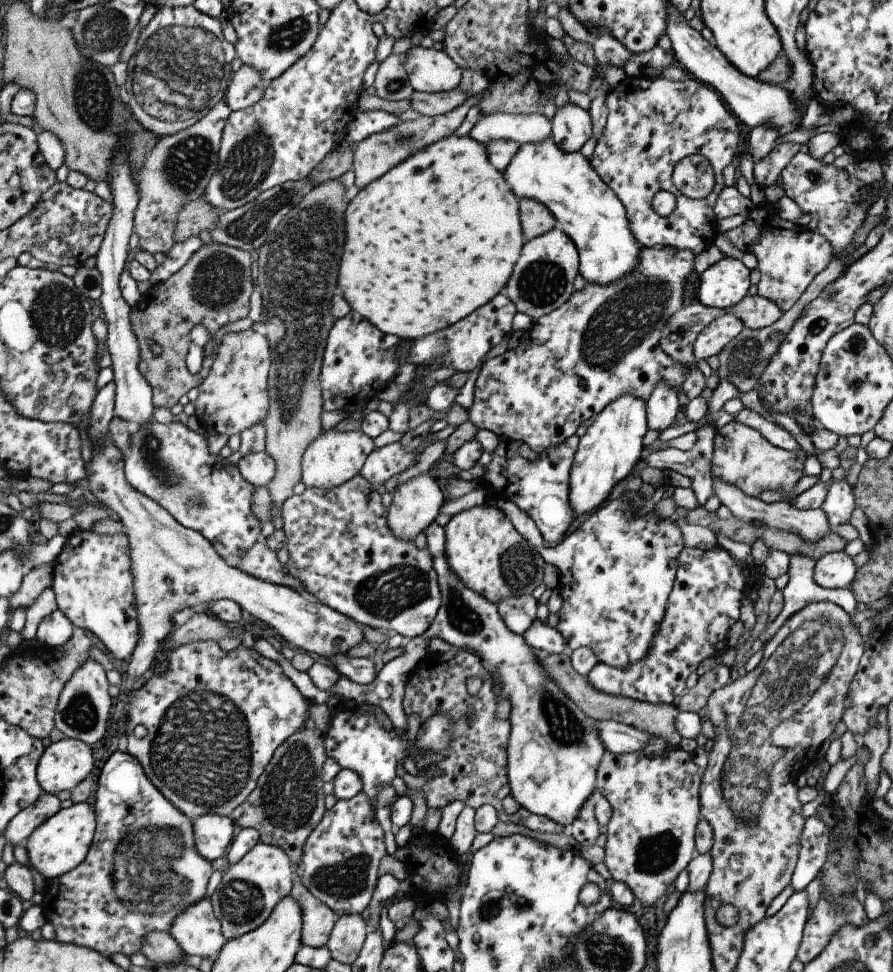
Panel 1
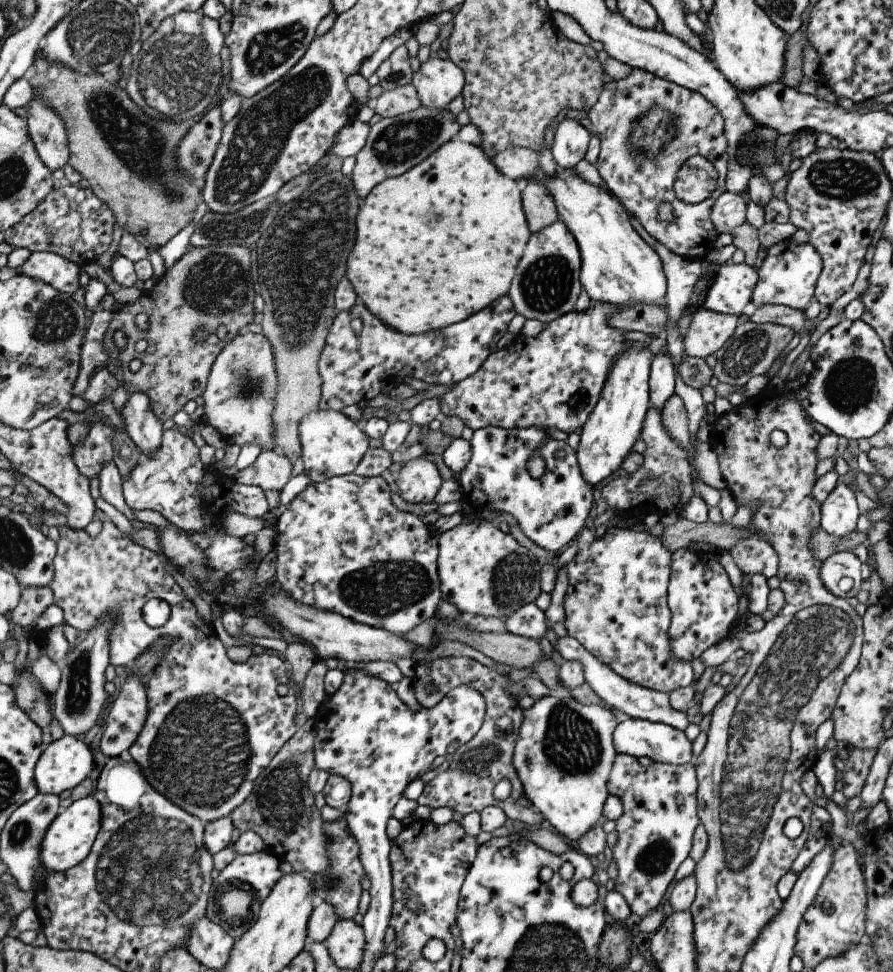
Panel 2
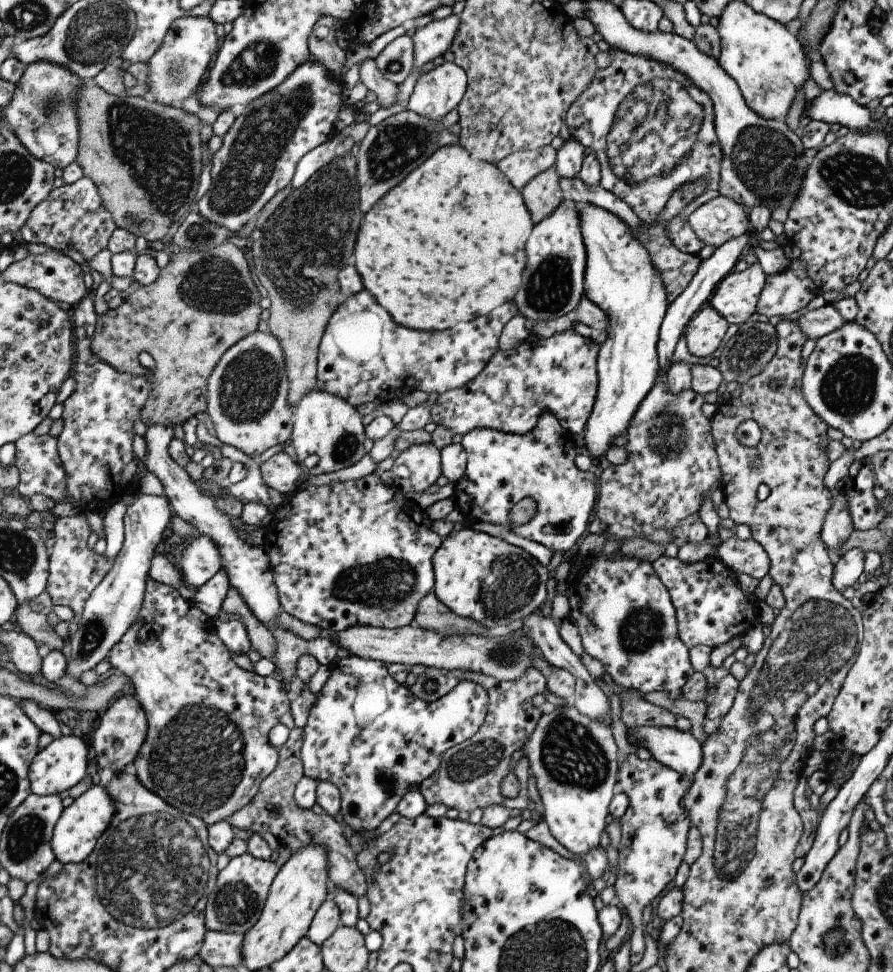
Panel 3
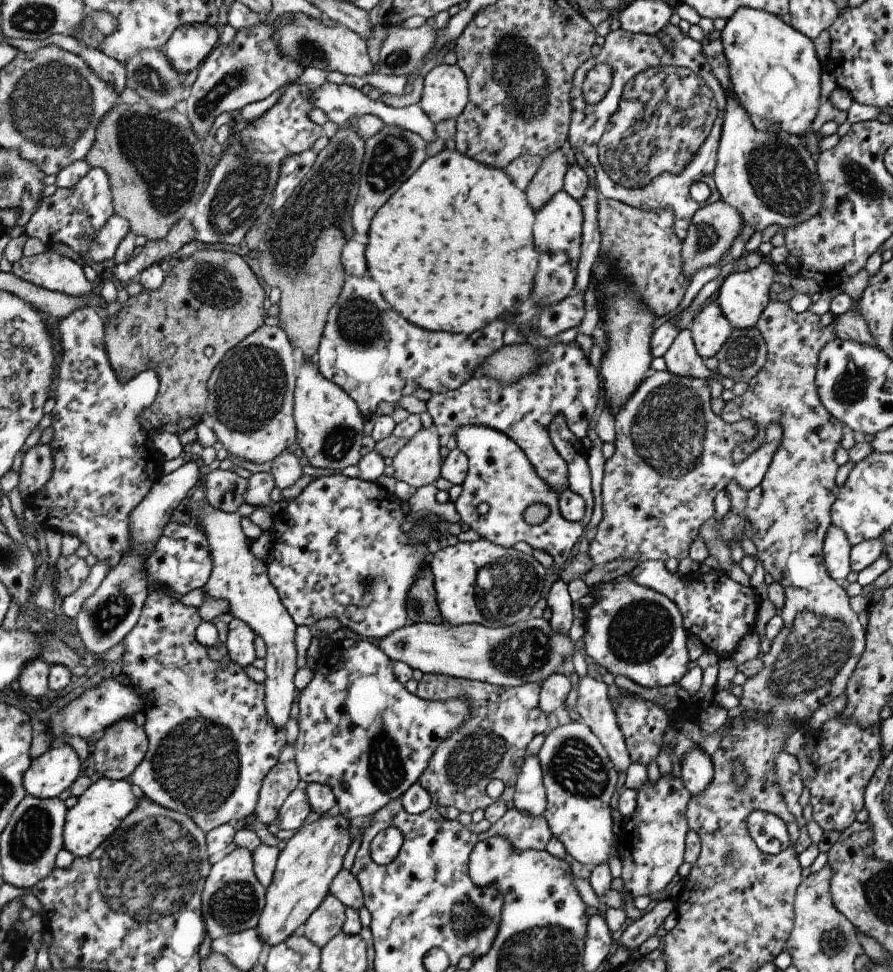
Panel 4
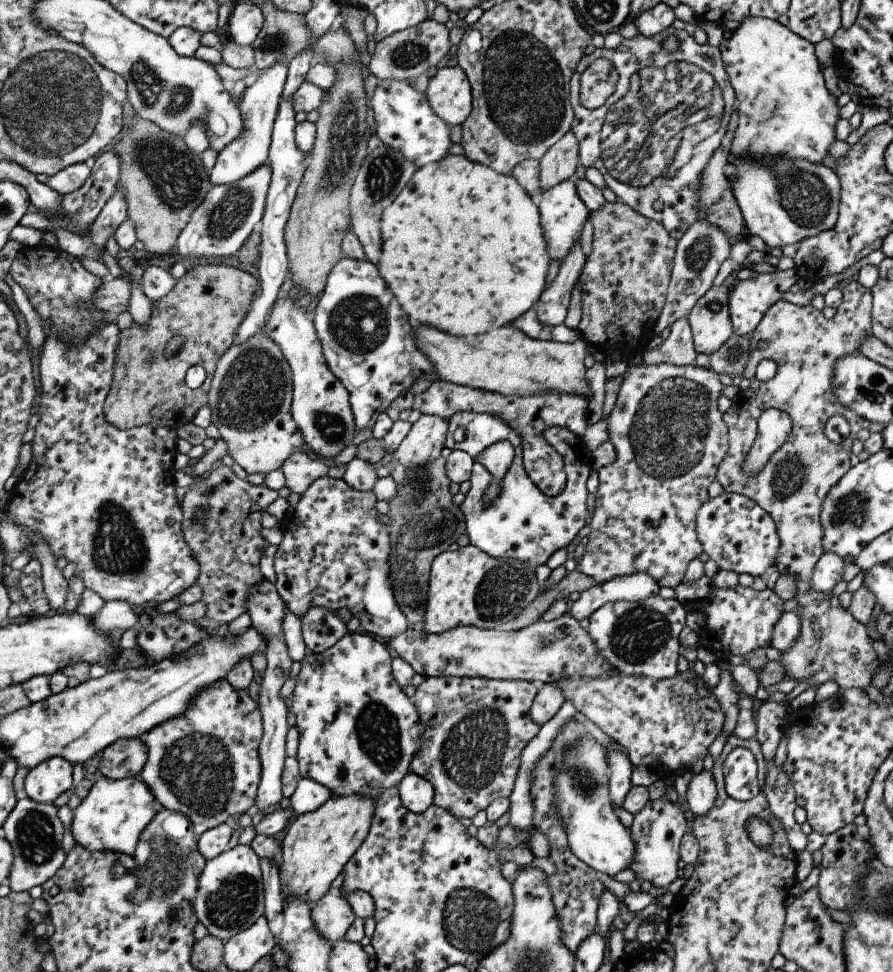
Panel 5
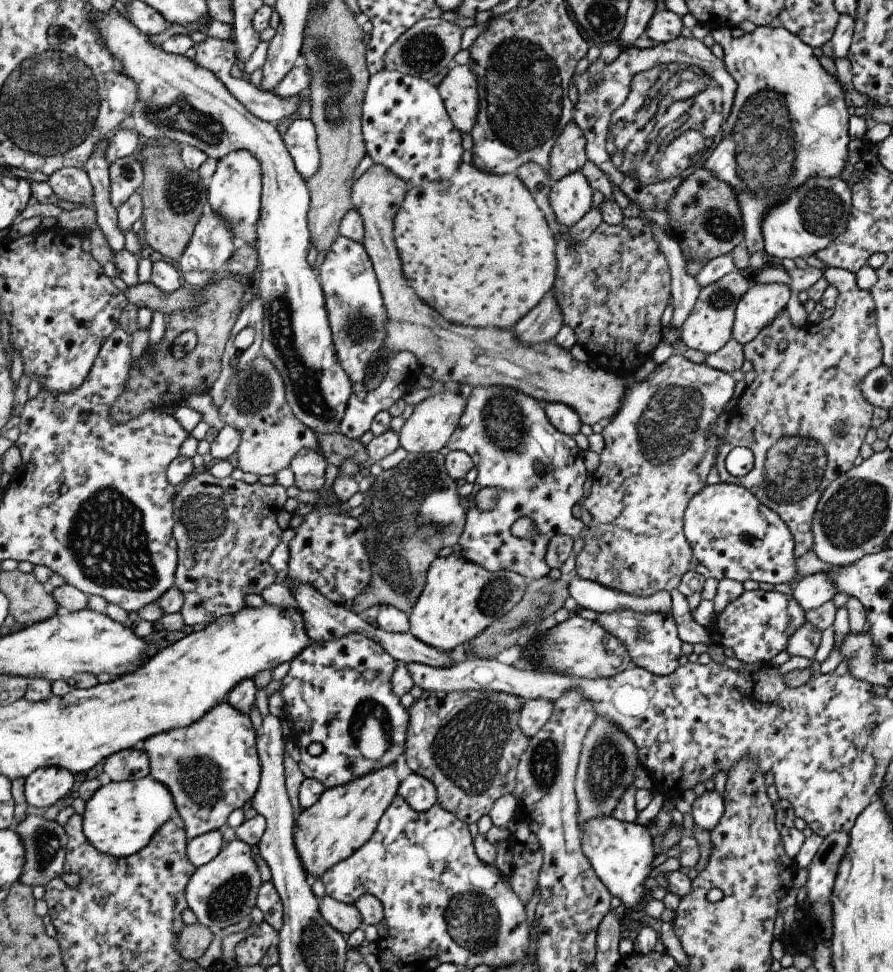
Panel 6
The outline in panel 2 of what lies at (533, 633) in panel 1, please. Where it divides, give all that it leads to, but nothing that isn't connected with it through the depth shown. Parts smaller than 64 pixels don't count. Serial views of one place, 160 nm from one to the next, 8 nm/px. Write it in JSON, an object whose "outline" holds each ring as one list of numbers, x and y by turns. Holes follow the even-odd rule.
{"outline":[[567,635,564,637,550,637,552,650,560,654,563,660,578,660,583,667,584,682,606,704,617,711,621,711,631,719,643,719,652,723,663,723,683,731,691,719,687,718,685,711,673,710,668,703,668,695,664,692,654,691,632,682,627,682,622,676,616,675,608,666,602,665,593,655,590,655,579,642]]}

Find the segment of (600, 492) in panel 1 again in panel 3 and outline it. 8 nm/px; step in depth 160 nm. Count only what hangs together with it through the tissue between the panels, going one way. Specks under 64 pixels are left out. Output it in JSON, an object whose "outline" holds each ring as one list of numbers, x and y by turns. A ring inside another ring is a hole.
{"outline":[[578,204,578,208,580,233,585,249,583,295,605,313,609,323,607,339,600,344,596,358,595,400,585,423,582,442,582,446,589,452,589,458,599,458,613,446,617,436,624,434,639,403,655,384,660,367,656,342,668,300,662,278,658,270,654,269,647,249,630,233,630,228,615,214,594,204]]}

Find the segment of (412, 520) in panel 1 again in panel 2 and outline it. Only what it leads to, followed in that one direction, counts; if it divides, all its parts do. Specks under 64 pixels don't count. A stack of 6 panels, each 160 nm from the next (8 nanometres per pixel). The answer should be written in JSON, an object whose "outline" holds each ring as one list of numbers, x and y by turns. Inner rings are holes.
{"outline":[[419,457,407,461,395,478,399,498,407,504,432,502,441,481,434,463]]}

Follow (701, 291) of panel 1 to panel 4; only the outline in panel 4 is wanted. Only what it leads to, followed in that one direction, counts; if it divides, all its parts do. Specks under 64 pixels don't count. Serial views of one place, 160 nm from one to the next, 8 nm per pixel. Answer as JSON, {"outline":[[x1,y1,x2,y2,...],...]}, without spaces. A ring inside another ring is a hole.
{"outline":[[760,262,755,268,742,272,736,271,720,279,719,287,712,299,719,305,721,312,733,329,743,330,756,324,761,311,769,302,768,292,773,282,775,270,773,268,772,272,769,264]]}

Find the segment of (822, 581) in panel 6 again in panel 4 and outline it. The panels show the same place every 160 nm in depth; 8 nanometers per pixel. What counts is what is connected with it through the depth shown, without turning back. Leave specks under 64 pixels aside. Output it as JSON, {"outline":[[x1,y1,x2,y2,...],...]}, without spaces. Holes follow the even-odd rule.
{"outline":[[829,525,822,542,822,557,827,569,826,573,832,579,843,580,849,574,850,548,842,528,837,525]]}

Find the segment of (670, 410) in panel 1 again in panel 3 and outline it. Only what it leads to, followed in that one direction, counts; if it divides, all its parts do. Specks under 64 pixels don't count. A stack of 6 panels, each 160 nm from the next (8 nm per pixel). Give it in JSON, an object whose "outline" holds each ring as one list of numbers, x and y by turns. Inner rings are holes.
{"outline":[[747,231,741,234,741,236,726,240,723,244,715,247,713,253,708,258,700,259,696,273,691,277,689,284,685,286,681,294,678,294,668,304,660,324,660,329,658,330,658,339,656,342,656,355,658,358,658,365,660,366,658,368,660,372,657,379,659,379,661,383,666,382,666,370,672,365,671,356,673,356,673,349,675,348,677,340,681,338,685,325,701,307,708,306,708,299,715,290,716,284,727,274,727,272,731,272,731,268,733,268,733,265,739,260,741,250,745,248,745,244,747,244,747,241,752,235,754,235,757,240,760,240,758,245,763,250,780,248,773,240,763,241,757,234,753,234,752,231]]}

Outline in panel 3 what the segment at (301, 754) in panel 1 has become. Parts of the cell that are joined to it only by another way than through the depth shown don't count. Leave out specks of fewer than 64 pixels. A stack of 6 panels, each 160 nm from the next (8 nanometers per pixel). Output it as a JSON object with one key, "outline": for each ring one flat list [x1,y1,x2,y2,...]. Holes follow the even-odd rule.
{"outline":[[293,726,290,728,288,737,285,740,285,743,277,748,278,757,275,768,263,779,261,784,257,789,257,792,253,795,253,798,242,806,239,810,236,810,230,817,227,817,227,822,235,828,241,828,241,830,252,830,253,833,259,832,271,832,273,836,277,839,278,844,281,846,287,846,291,852,299,850,301,847,304,847,308,843,316,843,324,847,326,852,327,859,327,876,330,884,333,884,333,887,339,887,343,890,349,891,351,894,354,894,358,899,361,895,366,892,366,882,364,879,363,871,359,868,357,861,355,860,356,851,351,848,347,839,343,837,343,829,340,823,337,823,333,817,329,814,314,814,311,809,300,809,294,798,291,798,293,794,293,788,295,788,295,782,297,782,304,774,301,770,301,759,300,759,300,748,302,741,302,728]]}

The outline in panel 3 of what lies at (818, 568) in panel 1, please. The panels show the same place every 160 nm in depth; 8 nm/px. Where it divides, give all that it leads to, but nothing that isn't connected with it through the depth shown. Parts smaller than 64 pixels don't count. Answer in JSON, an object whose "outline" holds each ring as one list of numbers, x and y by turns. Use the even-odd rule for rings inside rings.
{"outline":[[859,549,844,550,832,565,832,585,840,593,851,588,855,582,861,582,859,575,863,571,864,552]]}

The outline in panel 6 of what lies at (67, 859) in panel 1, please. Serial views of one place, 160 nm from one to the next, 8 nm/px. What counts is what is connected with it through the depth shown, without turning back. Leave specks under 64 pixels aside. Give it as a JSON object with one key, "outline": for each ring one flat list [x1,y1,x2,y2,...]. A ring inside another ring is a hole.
{"outline":[[149,775,132,781,109,781,84,802,80,815,82,833,95,850,115,858,125,858,139,852,173,812,170,792]]}

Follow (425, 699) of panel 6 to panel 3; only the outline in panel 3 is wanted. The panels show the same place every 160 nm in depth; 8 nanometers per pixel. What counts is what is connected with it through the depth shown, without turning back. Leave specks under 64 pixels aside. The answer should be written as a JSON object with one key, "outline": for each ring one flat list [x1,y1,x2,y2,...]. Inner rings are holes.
{"outline":[[425,667,420,675,416,676,415,682,408,689,415,698,432,699,447,694,459,681,468,680,480,684,488,694,487,714,484,716,479,730,467,740,447,749,440,758,439,766,425,780,422,780,417,788,423,797,424,803,443,804,448,809,468,812,482,810,489,805,501,805,510,812,518,813,526,808,528,795,526,784,528,777,527,757,521,757,513,768,513,774,517,777,519,792,512,799,499,794,499,782,509,772,511,754,520,750,527,740,529,733,534,729,541,711,533,707,531,698,533,695,542,693,546,688,546,677,541,675,534,667,527,667,525,672,512,681,498,681,489,675,474,673,459,669,440,669],[425,680,432,680,437,688,430,694,423,691,422,684]]}

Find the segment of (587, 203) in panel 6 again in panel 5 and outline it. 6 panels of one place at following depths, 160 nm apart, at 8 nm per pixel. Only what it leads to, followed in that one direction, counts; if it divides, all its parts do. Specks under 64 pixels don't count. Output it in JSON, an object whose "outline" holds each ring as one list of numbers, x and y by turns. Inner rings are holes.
{"outline":[[567,179,541,193,541,200,537,204,540,214,540,229,546,244,546,251,550,259,561,262,566,257,569,249,579,241,581,228,588,219,590,211,584,202,577,196,575,180]]}

